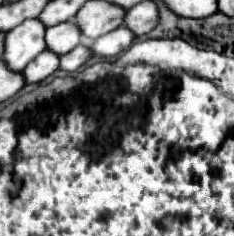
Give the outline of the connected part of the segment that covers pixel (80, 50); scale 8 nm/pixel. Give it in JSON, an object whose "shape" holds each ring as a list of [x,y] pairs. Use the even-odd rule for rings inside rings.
{"shape":[[[76,46],[74,50],[70,50],[68,54],[62,54],[60,56],[60,70],[66,70],[66,72],[74,72],[78,70],[80,66],[84,66],[86,62],[90,62],[94,58],[94,52],[88,48],[88,46]]]}

